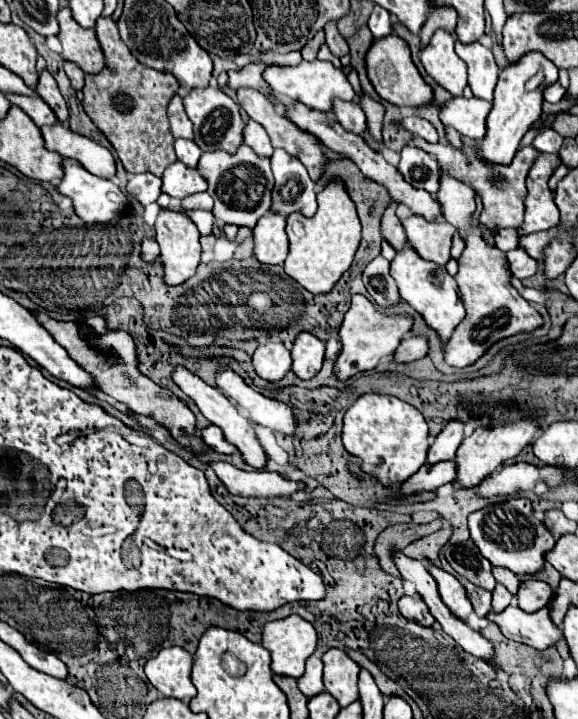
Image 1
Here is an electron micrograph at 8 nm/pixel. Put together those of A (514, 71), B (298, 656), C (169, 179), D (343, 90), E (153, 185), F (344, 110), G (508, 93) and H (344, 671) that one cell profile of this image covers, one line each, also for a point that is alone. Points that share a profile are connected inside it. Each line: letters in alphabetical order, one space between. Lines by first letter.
A G
B
C
D
E
F
H

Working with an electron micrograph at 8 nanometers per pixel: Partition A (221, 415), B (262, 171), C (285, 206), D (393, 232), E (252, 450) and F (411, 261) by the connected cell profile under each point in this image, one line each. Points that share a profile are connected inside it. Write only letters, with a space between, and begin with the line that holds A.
A E
B
C
D
F

